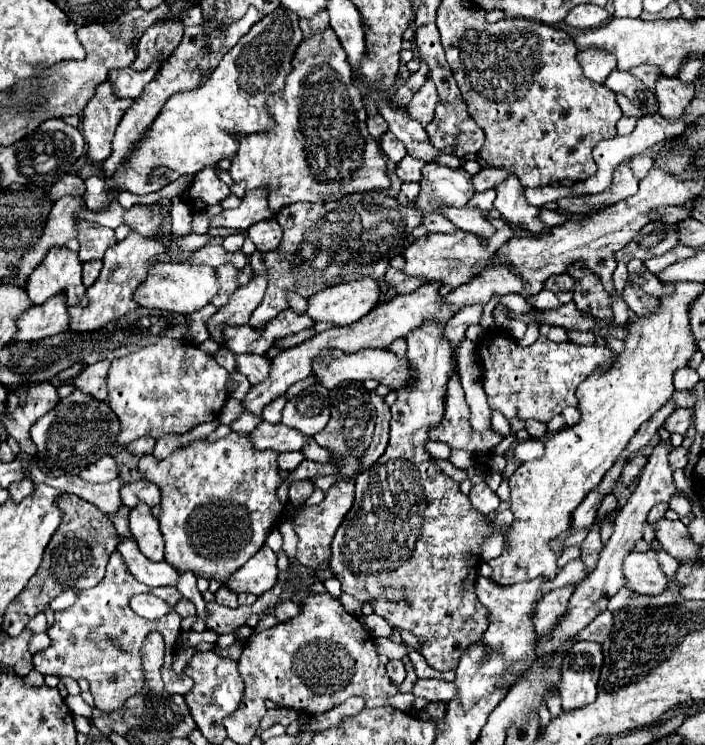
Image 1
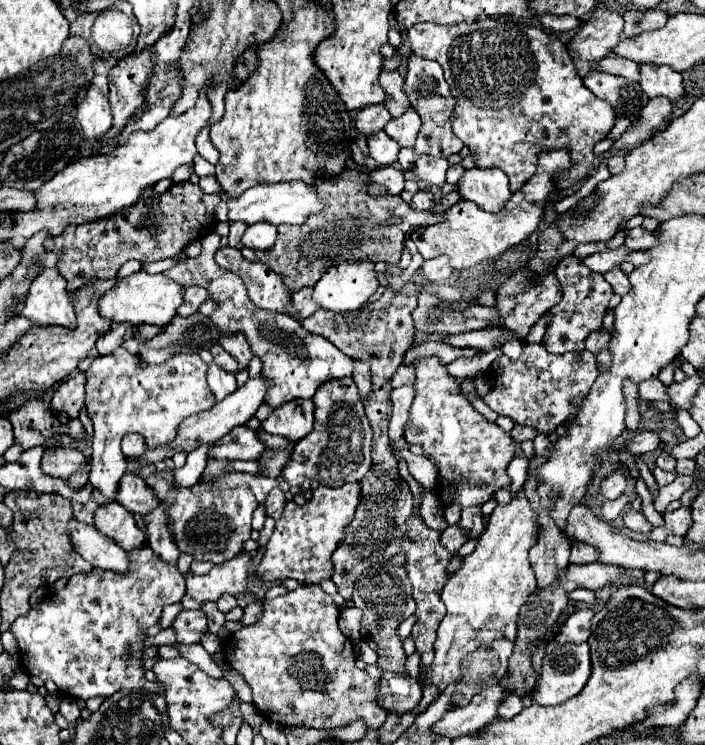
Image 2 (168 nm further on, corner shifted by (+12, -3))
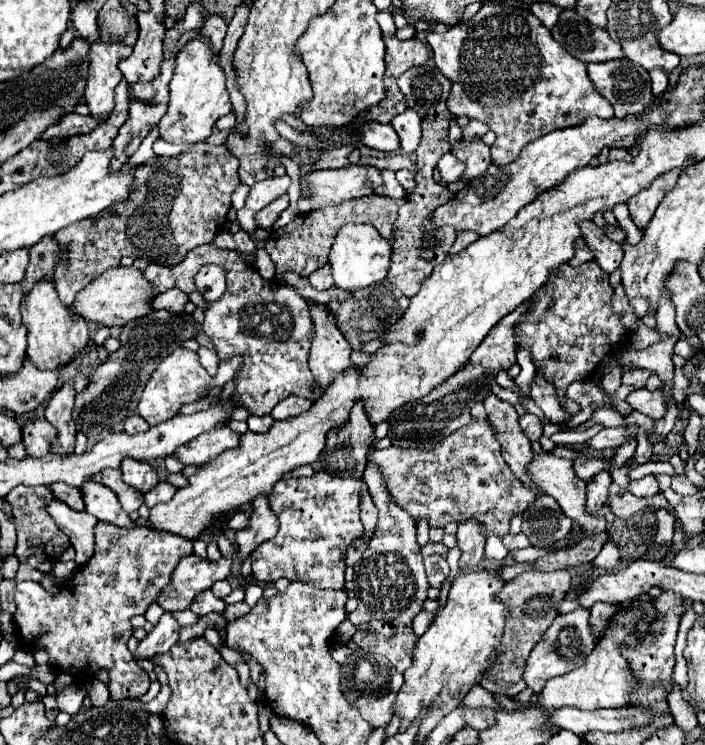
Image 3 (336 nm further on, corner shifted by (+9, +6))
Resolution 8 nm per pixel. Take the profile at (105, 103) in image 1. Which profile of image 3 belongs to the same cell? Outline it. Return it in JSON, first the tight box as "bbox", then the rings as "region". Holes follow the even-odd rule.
{"bbox":[85,43,131,119],"region":[[[101,43],[91,45],[91,67],[85,87],[85,103],[91,117],[101,119],[115,107],[115,87],[123,79],[119,71],[119,61],[129,55],[131,49],[123,43]]]}

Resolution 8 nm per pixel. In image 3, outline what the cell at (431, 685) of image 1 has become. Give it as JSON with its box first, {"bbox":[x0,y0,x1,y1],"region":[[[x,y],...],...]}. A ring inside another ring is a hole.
{"bbox":[341,649,403,727],"region":[[[357,649],[341,665],[341,689],[347,701],[359,707],[361,715],[373,727],[385,727],[389,723],[389,719],[393,717],[393,703],[401,685],[403,685],[403,675],[395,667],[391,667],[391,663],[381,655],[373,655]]]}

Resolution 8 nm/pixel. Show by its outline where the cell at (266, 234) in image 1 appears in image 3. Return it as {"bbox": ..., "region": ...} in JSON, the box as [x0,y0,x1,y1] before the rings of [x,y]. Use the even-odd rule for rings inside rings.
{"bbox":[255,193,289,231],"region":[[[285,193],[285,195],[281,195],[279,199],[271,201],[267,207],[263,207],[261,211],[257,211],[257,215],[255,215],[257,227],[259,227],[259,229],[265,229],[265,231],[271,231],[271,229],[273,229],[273,223],[275,223],[277,217],[279,217],[279,213],[281,213],[287,205],[289,205],[289,197],[287,197],[287,193]]]}

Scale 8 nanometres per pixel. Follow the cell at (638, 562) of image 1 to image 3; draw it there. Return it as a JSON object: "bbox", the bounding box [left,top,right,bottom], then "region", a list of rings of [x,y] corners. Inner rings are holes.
{"bbox":[481,569,571,697],"region":[[[527,569],[503,587],[503,591],[499,593],[499,599],[507,603],[509,617],[507,617],[507,629],[505,629],[505,637],[497,655],[495,669],[487,671],[487,675],[483,675],[483,681],[481,681],[481,685],[487,691],[515,697],[527,687],[527,683],[523,681],[523,671],[525,671],[529,653],[541,641],[541,633],[545,633],[547,627],[557,617],[557,605],[567,597],[569,587],[571,587],[569,569],[557,569],[549,573],[539,569]]]}

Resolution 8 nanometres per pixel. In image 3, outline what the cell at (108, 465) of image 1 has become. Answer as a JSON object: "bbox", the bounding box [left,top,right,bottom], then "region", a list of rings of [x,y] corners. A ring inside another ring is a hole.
{"bbox":[23,419,57,457],"region":[[[35,419],[29,421],[23,427],[23,443],[27,447],[27,453],[31,457],[45,457],[53,453],[53,445],[57,439],[57,431],[55,427],[51,427],[51,423],[47,423],[45,419]]]}

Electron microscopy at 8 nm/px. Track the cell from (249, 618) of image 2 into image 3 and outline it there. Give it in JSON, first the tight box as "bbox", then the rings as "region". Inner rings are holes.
{"bbox":[223,601,251,621],"region":[[[241,601],[241,603],[235,603],[235,605],[227,605],[227,609],[223,611],[223,617],[225,617],[227,621],[233,621],[233,619],[237,619],[237,617],[247,615],[249,611],[251,611],[249,605],[247,605],[245,601]]]}

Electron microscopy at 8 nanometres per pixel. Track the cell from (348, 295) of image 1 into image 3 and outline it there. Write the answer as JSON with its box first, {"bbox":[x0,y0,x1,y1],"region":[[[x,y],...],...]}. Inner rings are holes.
{"bbox":[329,223,391,291],"region":[[[349,223],[341,227],[329,253],[333,281],[337,287],[345,291],[357,291],[357,289],[369,287],[371,283],[383,281],[387,277],[389,263],[391,263],[391,245],[379,235],[379,231],[373,225]]]}

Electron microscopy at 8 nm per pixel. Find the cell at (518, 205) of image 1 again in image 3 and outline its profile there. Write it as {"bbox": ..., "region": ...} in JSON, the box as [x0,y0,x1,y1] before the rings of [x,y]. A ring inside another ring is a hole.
{"bbox":[455,139,491,183],"region":[[[479,139],[471,141],[471,143],[459,143],[455,149],[455,155],[459,161],[465,163],[465,171],[461,175],[461,183],[469,183],[471,179],[483,175],[487,171],[487,167],[491,165],[491,153],[489,147],[485,143],[481,143]]]}

